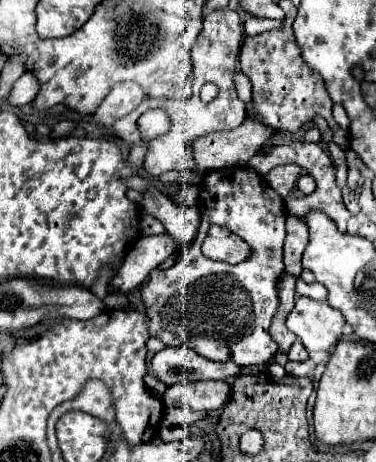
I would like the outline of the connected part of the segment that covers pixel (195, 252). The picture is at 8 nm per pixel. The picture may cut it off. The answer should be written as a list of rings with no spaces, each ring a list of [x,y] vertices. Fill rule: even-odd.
[[[225,167],[221,171],[211,171],[199,187],[199,207],[201,207],[201,227],[195,241],[183,251],[179,261],[171,269],[153,269],[149,281],[141,289],[145,311],[149,315],[149,335],[161,339],[167,347],[185,345],[199,355],[213,361],[233,361],[241,365],[265,365],[277,353],[277,343],[269,335],[271,319],[277,311],[277,279],[283,273],[283,241],[285,241],[285,209],[283,199],[265,183],[261,175],[245,167]],[[209,225],[221,225],[239,235],[245,243],[251,243],[251,259],[229,265],[205,259],[201,253],[201,239],[206,237]],[[229,319],[243,319],[243,325],[229,341]]]

